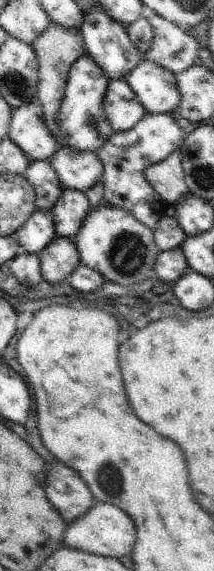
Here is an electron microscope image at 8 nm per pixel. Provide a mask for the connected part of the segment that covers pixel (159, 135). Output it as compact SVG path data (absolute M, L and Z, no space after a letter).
M148 113L131 129L114 133L97 151L97 158L103 167L101 177L104 186L103 203L124 210L133 218L142 222L150 231L158 227L161 219L167 215L169 204L146 181L145 173L152 166L166 161L176 150L181 150L186 134L174 121L170 113Z

